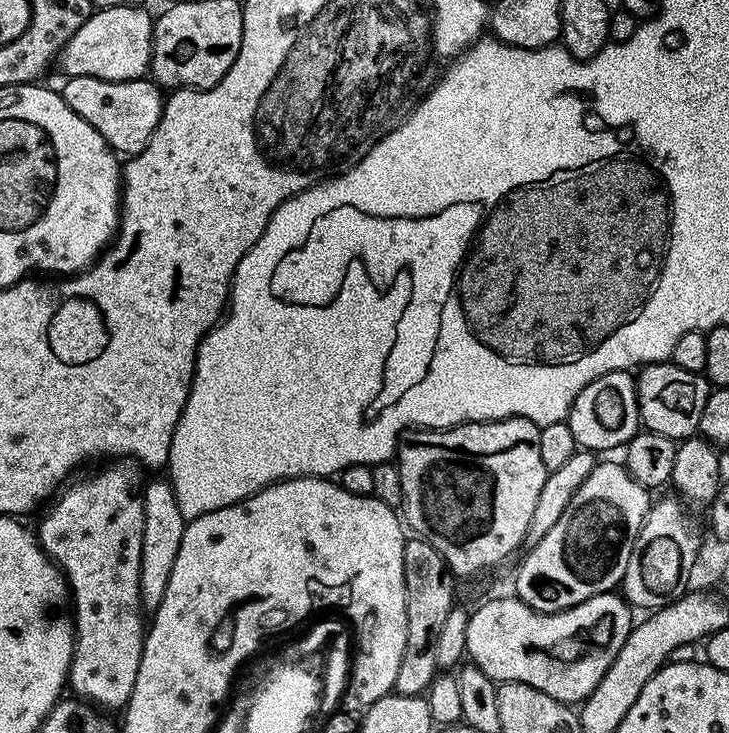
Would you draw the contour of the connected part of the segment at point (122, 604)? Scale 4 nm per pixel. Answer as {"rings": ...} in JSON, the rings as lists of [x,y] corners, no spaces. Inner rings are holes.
{"rings":[[[116,458],[105,464],[108,464],[105,468],[81,480],[73,479],[55,497],[56,505],[41,522],[40,532],[38,528],[38,539],[44,551],[59,564],[64,579],[68,581],[70,600],[74,605],[76,649],[68,671],[71,691],[101,709],[120,710],[132,696],[146,635],[146,616],[140,603],[144,493],[140,480],[142,468],[135,459]]]}

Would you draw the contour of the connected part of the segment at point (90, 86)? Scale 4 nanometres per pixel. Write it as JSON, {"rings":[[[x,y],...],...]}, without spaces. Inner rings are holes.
{"rings":[[[70,76],[63,81],[62,95],[66,106],[78,114],[78,118],[86,118],[98,134],[108,143],[113,152],[131,158],[138,155],[150,142],[150,134],[164,113],[165,97],[161,89],[151,79],[138,80],[103,80],[89,76]]]}

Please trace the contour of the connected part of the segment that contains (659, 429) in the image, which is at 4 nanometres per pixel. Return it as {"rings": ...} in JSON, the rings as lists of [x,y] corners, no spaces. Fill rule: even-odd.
{"rings":[[[665,362],[641,367],[635,381],[640,423],[647,431],[665,435],[675,442],[687,440],[689,436],[699,433],[702,409],[706,406],[706,398],[710,391],[705,375],[682,370],[674,363]]]}

